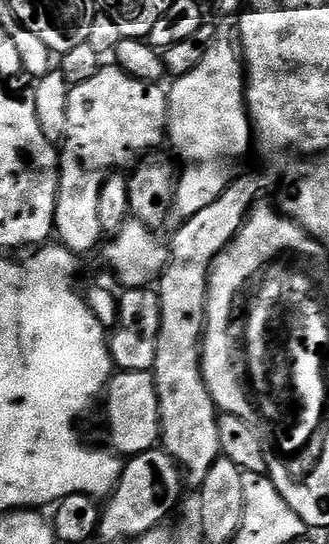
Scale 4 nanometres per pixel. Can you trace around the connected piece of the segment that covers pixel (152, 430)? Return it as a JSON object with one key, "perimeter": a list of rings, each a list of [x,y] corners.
{"perimeter":[[[118,371],[104,392],[106,399],[106,431],[110,434],[109,446],[119,456],[133,457],[153,451],[162,438],[160,401],[156,393],[153,371]]]}

